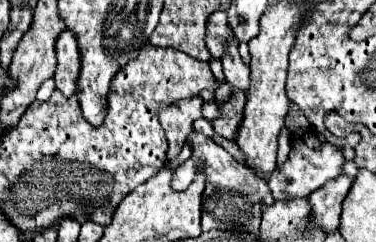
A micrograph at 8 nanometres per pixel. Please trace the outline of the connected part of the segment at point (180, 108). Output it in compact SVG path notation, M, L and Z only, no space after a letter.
M195 96L195 98L179 100L177 104L159 112L159 122L169 142L169 148L167 148L169 162L179 156L189 132L193 130L193 122L201 118L201 110L203 110L203 100L201 96Z

